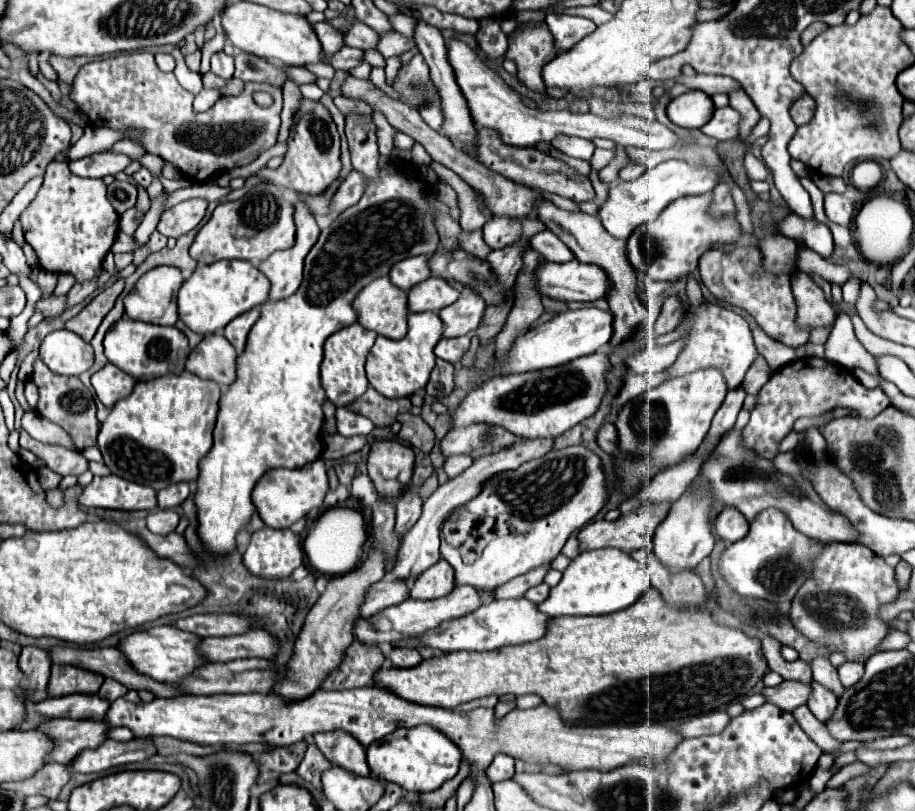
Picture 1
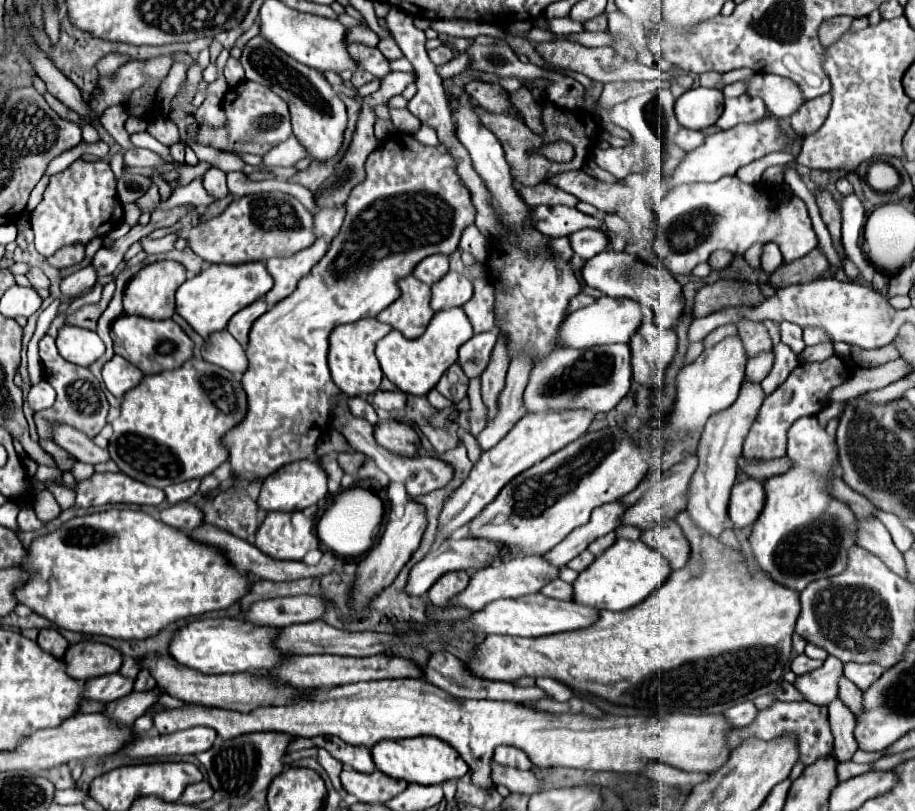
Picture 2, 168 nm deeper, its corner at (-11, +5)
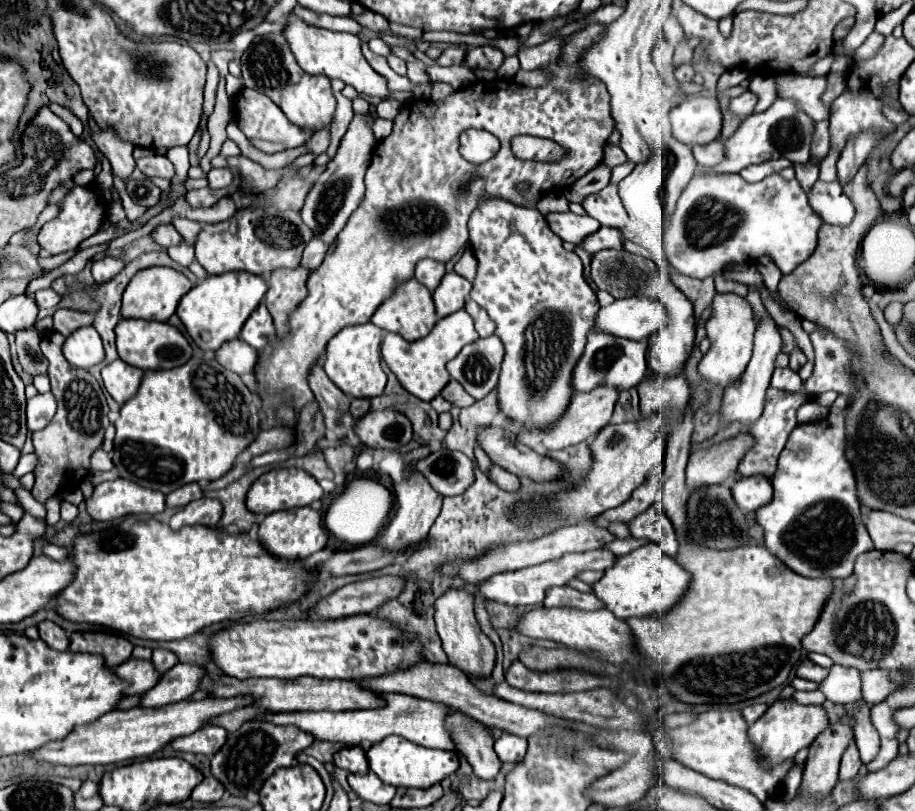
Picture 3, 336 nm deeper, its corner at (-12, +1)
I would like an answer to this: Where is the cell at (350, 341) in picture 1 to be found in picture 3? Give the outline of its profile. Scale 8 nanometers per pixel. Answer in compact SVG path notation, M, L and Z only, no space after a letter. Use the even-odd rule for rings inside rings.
M366 323L366 325L346 327L330 339L322 367L326 375L334 381L334 385L340 387L346 395L360 399L372 399L376 395L382 395L386 385L386 373L382 371L380 363L382 335L384 331L380 327L376 327L374 323Z

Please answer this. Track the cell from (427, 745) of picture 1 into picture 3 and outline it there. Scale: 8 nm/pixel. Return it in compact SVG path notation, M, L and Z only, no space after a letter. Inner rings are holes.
M388 737L382 739L380 743L376 743L374 747L368 749L366 753L370 769L388 785L394 787L420 787L420 789L428 789L436 783L440 783L442 779L446 779L448 775L456 773L460 767L458 761L458 753L456 751L438 751L438 749L428 749L416 743L410 743L404 737Z

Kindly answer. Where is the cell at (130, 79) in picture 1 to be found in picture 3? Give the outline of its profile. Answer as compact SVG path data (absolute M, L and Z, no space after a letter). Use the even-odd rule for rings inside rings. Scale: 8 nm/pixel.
M242 89L238 93L238 97L236 97L236 125L248 137L248 141L264 153L278 153L278 151L300 147L312 135L310 131L302 131L300 127L288 123L286 115L280 111L280 107L276 107L276 103L272 103L266 95L258 93L256 89Z

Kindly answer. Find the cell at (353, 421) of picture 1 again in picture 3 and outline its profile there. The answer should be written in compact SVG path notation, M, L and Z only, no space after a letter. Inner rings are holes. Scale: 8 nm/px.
M352 399L352 405L350 405L350 411L356 419L360 419L362 415L366 415L370 411L370 401L368 399Z

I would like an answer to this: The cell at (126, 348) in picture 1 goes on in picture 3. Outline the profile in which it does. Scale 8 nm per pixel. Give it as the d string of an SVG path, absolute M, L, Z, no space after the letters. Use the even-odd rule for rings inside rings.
M120 319L116 325L116 349L122 361L138 369L174 369L184 365L192 357L192 347L186 337L170 323L144 321L144 319Z

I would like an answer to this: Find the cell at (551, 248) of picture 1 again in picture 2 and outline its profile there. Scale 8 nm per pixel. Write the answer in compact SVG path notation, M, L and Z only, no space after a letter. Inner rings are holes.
M583 229L583 231L577 231L575 235L569 235L569 239L571 239L573 251L583 259L591 259L593 255L609 249L611 245L603 229Z

